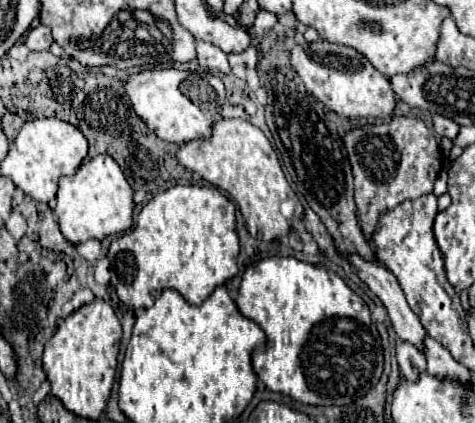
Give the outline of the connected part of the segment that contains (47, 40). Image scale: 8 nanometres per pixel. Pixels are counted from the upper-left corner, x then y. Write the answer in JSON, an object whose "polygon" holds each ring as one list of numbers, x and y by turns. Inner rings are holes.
{"polygon":[[36,25,36,27,32,27,32,29,28,31,24,45,26,45,30,51,46,51,52,41,54,41,54,39,52,39,52,33,50,33,50,27,46,27,46,25]]}

